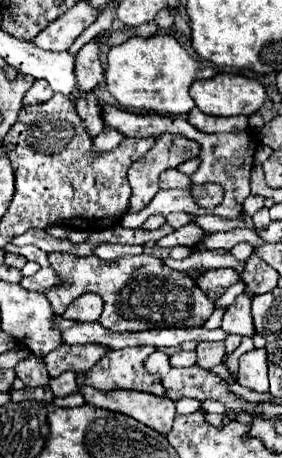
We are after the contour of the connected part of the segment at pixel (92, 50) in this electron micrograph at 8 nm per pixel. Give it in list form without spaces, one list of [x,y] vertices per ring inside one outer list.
[[[103,34],[95,36],[93,40],[89,40],[77,52],[75,76],[77,76],[77,88],[81,88],[83,92],[93,90],[103,80],[103,68],[101,68],[101,60],[99,60],[101,42],[103,42]]]

